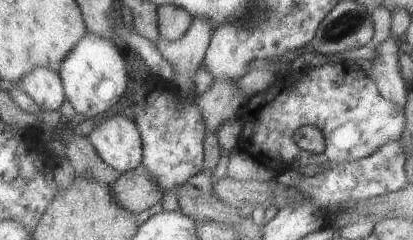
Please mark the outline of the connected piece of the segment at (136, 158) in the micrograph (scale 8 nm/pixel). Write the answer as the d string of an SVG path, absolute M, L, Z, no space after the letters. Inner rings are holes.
M119 114L100 122L87 136L100 158L124 176L142 165L143 144L135 122Z

